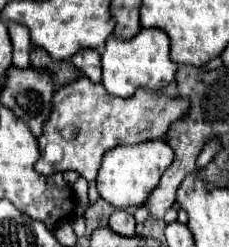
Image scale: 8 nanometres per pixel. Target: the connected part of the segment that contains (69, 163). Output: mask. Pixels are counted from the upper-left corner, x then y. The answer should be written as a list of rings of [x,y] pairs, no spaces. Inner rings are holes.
[[[78,77],[74,83],[60,87],[52,99],[52,113],[44,123],[42,135],[38,139],[38,149],[44,153],[48,143],[56,143],[62,147],[62,159],[58,163],[48,163],[38,159],[34,169],[42,175],[52,175],[56,171],[78,171],[86,181],[94,181],[102,155],[108,149],[118,145],[136,145],[146,139],[164,137],[168,125],[184,115],[188,109],[188,101],[178,97],[170,99],[160,95],[158,91],[138,89],[132,97],[112,97],[106,93],[104,85],[92,83],[88,77]]]

